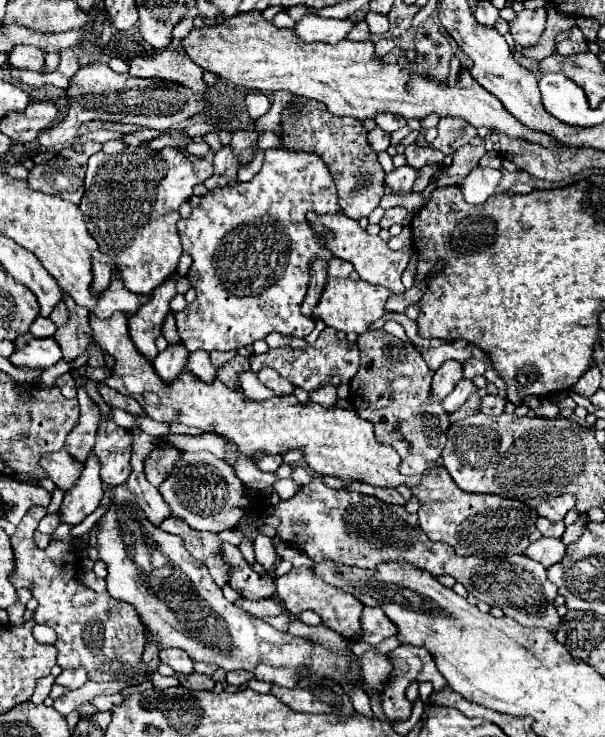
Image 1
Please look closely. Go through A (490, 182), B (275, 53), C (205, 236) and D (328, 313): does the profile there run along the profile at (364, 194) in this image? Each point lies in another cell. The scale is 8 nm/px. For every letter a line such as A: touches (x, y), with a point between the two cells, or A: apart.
A: apart
B: touches (326, 108)
C: touches (326, 167)
D: apart

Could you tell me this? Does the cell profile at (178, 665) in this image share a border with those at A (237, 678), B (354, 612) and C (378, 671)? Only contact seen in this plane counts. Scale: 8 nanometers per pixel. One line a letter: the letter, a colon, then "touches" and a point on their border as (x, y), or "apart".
A: apart
B: apart
C: touches (177, 648)

